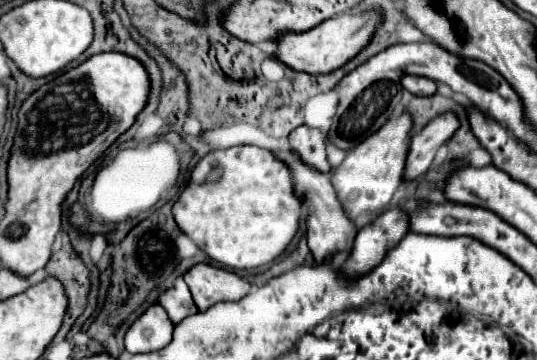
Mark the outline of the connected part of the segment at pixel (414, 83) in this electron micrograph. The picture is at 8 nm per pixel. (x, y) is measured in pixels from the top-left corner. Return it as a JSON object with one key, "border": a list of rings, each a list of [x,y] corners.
{"border":[[[414,75],[404,77],[402,83],[404,83],[404,87],[406,87],[410,93],[414,93],[414,95],[418,95],[418,97],[430,97],[430,95],[436,93],[436,87],[438,87],[436,81],[424,79],[424,77],[414,77]]]}

